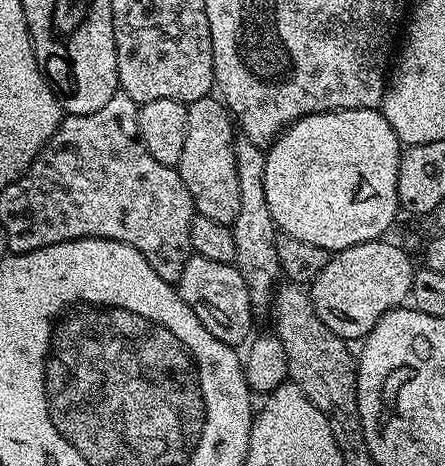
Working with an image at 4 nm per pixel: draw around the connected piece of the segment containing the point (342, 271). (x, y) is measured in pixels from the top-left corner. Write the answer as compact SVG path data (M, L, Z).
M385 238L373 239L333 252L328 265L324 265L314 282L309 284L308 294L314 301L320 321L342 339L365 339L385 311L401 307L410 299L410 286L416 270L416 264L410 260L413 259L411 252L397 242L386 242Z

